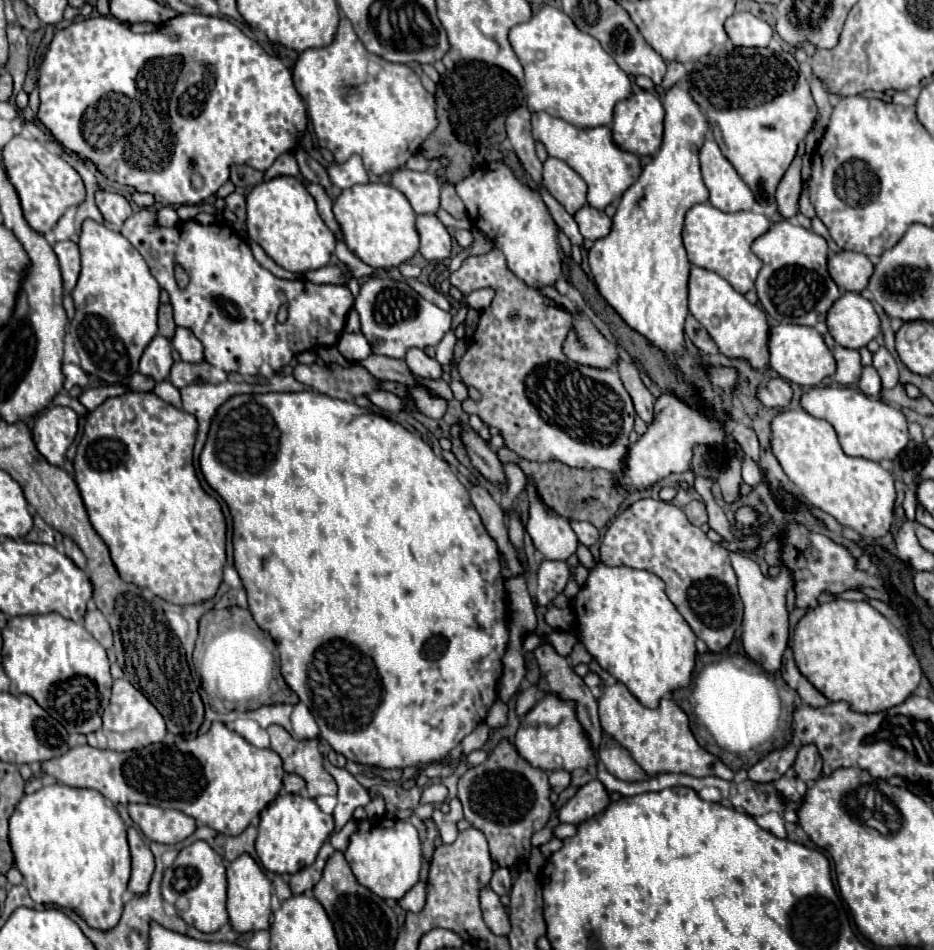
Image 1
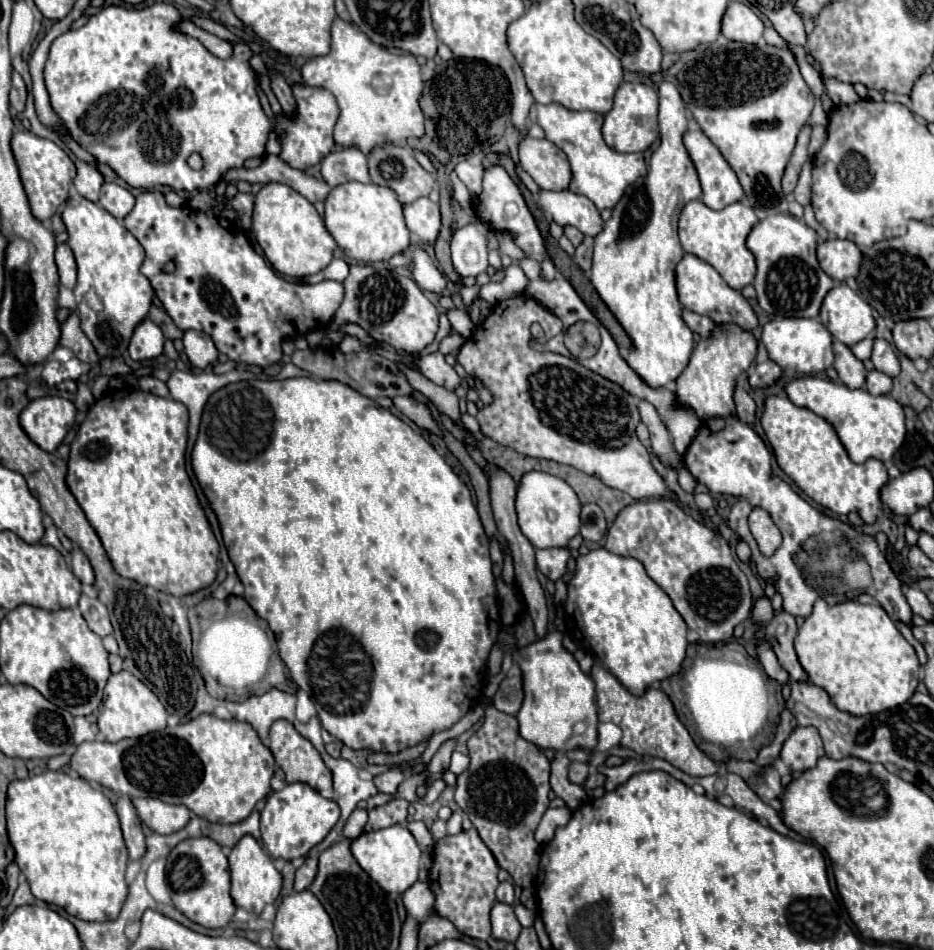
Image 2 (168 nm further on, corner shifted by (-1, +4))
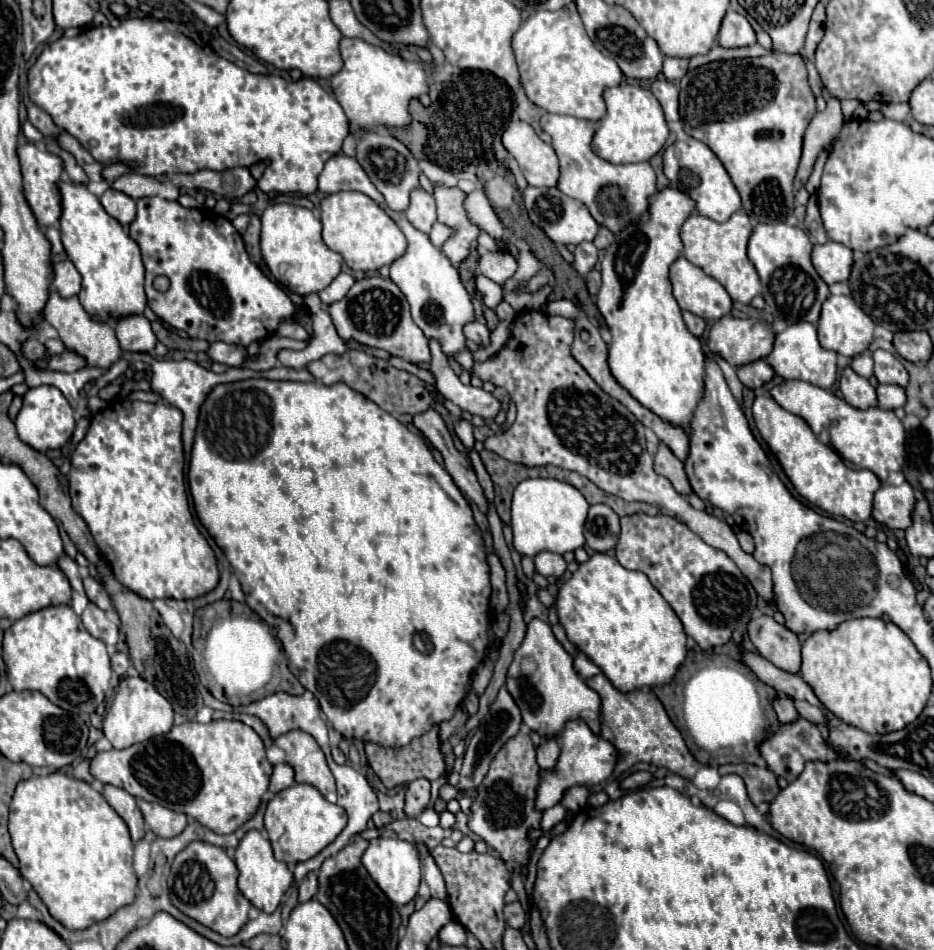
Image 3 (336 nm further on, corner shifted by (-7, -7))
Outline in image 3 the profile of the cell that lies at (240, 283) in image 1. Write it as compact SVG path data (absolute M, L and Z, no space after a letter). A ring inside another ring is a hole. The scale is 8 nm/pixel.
M141 197L137 201L137 217L129 225L129 237L137 241L143 255L147 305L167 325L185 331L193 339L197 337L209 343L225 341L247 347L253 341L273 335L281 319L293 317L297 313L297 305L287 297L287 293L249 259L241 235L223 215L187 209L177 201L163 197ZM159 275L165 275L171 281L165 293L153 289L153 281Z

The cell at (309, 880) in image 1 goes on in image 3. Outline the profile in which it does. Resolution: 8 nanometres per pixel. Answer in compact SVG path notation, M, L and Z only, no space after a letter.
M307 873L307 877L299 883L299 903L313 899L315 893L317 893L317 877L313 873Z

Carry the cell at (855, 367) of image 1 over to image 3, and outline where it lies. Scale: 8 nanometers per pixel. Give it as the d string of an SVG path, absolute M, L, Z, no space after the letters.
M845 367L841 371L839 389L843 393L843 399L855 407L855 409L869 409L877 405L877 395L871 383L863 377L859 377L851 367Z

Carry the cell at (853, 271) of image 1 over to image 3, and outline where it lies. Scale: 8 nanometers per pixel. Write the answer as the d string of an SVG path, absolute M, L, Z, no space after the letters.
M827 241L823 245L817 243L811 251L811 263L827 285L847 281L851 275L853 251L837 241Z

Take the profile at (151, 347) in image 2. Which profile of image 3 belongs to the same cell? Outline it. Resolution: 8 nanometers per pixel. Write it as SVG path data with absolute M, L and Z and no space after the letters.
M125 315L113 321L121 349L125 351L153 351L157 339L145 315Z

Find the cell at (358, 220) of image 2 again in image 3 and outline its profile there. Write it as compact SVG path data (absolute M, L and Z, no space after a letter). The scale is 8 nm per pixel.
M339 191L339 193L327 195L319 203L319 211L321 211L321 225L323 225L323 241L325 241L325 245L329 249L337 251L343 257L343 261L353 271L377 271L383 265L391 265L407 249L407 239L401 233L401 229L395 227L395 221L373 199L369 199L363 193L357 193L357 191Z

